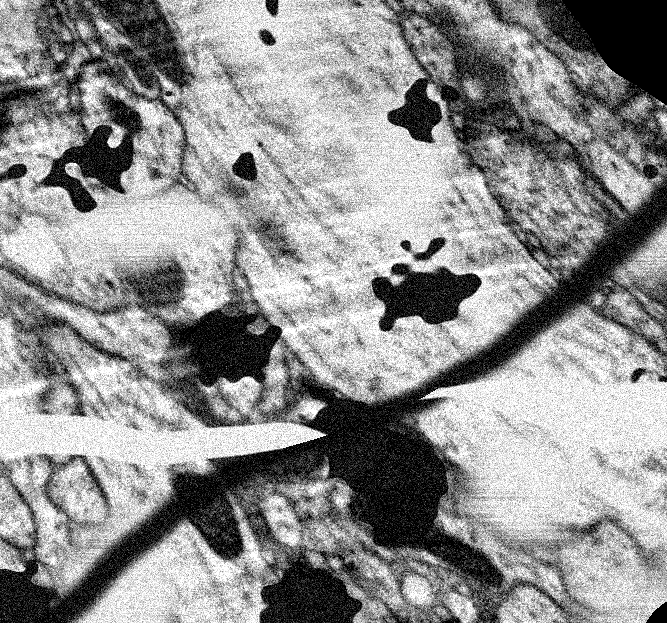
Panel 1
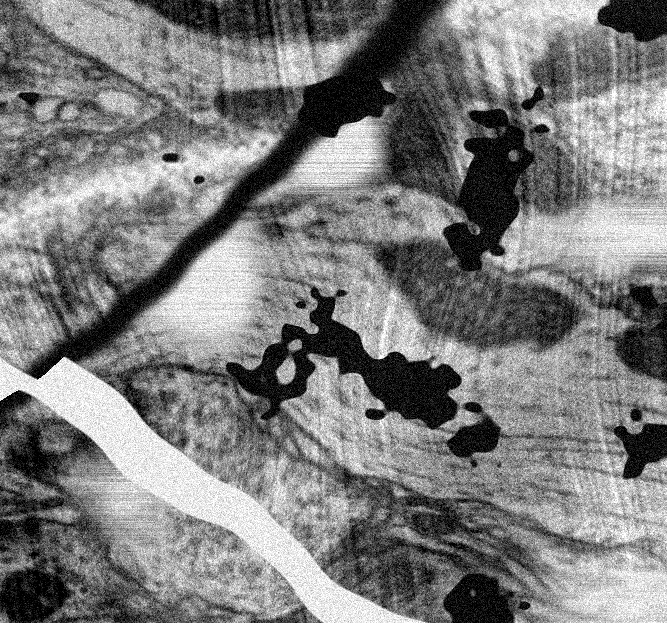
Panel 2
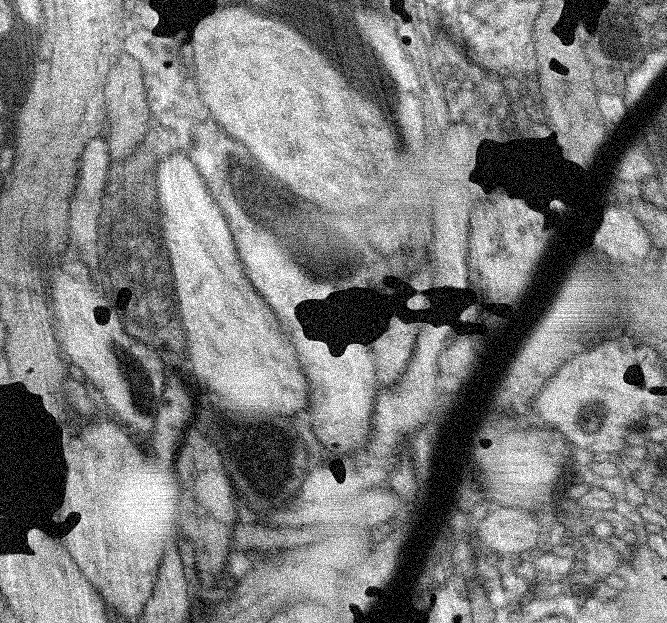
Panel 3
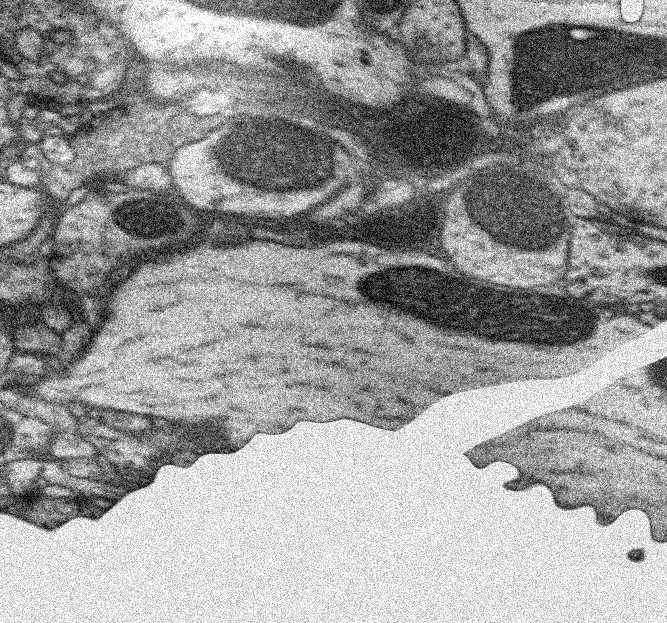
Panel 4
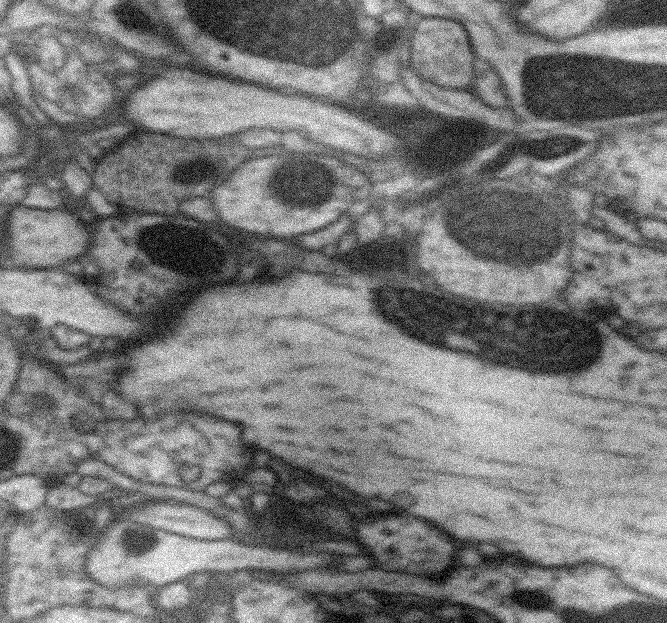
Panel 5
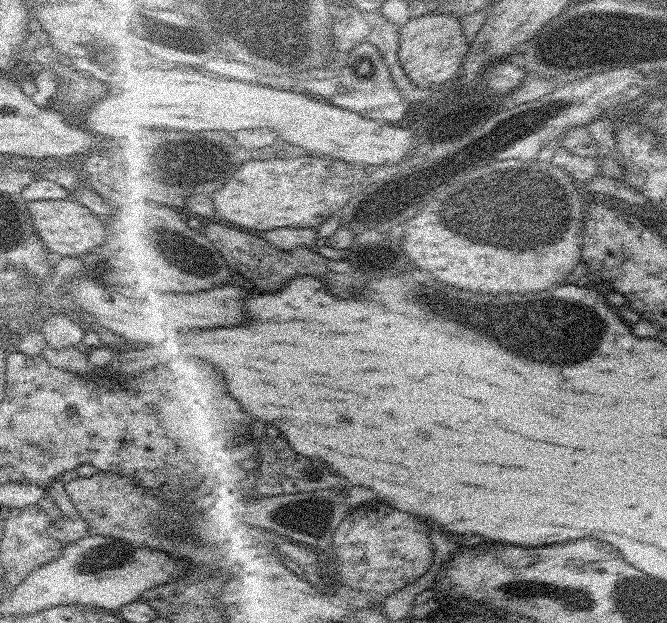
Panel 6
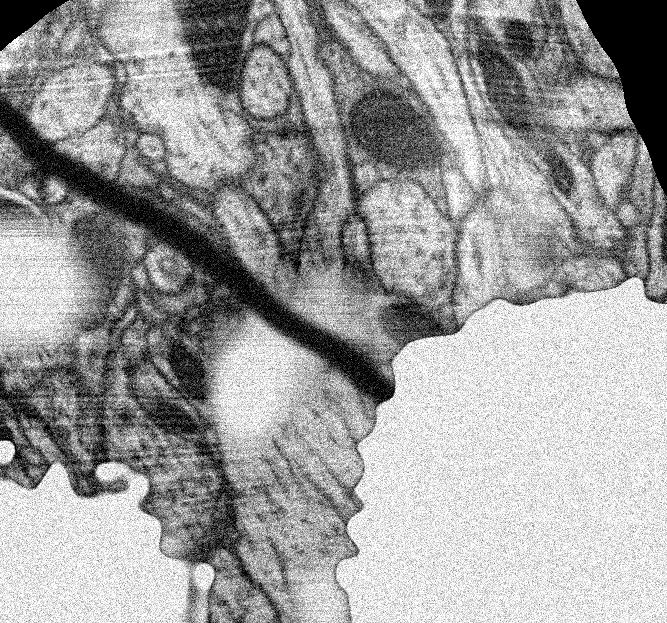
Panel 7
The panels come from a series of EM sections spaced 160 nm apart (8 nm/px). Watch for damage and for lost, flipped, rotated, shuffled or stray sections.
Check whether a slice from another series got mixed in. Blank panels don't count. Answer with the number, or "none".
3

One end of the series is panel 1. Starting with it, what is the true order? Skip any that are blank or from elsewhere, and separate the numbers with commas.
1, 2, 4, 5, 6, 7

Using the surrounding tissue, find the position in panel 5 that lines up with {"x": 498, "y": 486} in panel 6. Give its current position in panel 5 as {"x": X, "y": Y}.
{"x": 502, "y": 492}

